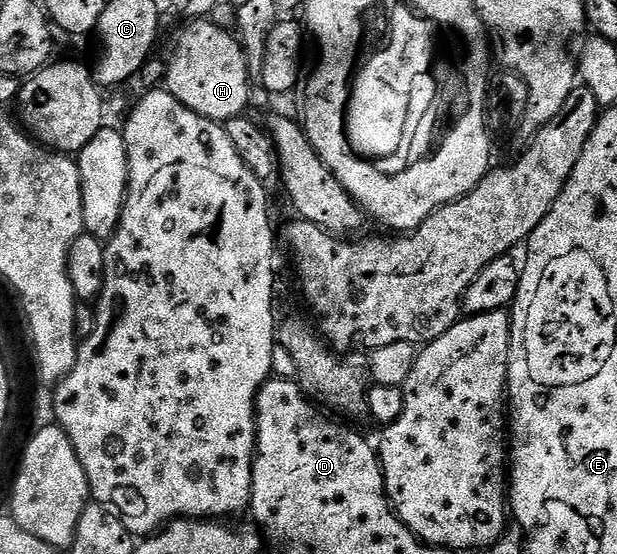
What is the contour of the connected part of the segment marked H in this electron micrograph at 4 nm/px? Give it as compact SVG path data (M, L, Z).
M192 18L179 35L171 60L166 60L165 90L181 105L193 109L206 119L226 121L244 114L251 99L251 83L247 80L249 68L243 45L234 34L210 23L210 18Z

